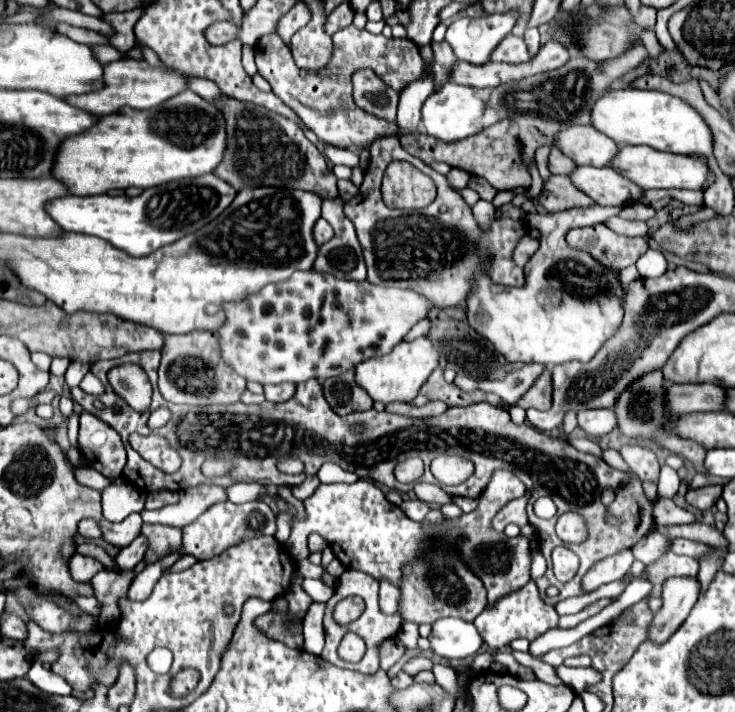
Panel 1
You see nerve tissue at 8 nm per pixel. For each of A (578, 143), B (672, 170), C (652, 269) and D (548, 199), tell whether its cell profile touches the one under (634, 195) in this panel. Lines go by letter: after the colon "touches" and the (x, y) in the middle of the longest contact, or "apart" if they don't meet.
A: touches (592, 165)
B: touches (627, 178)
C: apart
D: touches (582, 191)

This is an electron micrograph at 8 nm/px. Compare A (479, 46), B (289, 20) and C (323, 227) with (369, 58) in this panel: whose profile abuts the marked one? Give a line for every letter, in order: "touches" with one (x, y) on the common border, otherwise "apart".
A: touches (451, 49)
B: touches (281, 38)
C: apart

